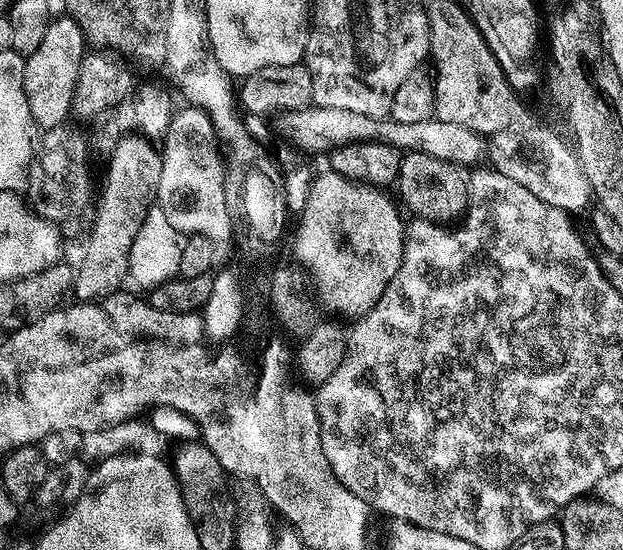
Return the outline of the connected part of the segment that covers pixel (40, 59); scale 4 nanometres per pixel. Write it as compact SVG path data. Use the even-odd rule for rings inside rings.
M69 17L55 18L47 25L44 41L36 51L25 58L24 93L28 97L28 113L32 113L35 128L43 132L54 127L63 126L71 116L74 105L74 90L80 73L80 65L84 62L82 47L84 40L82 31L76 21Z

